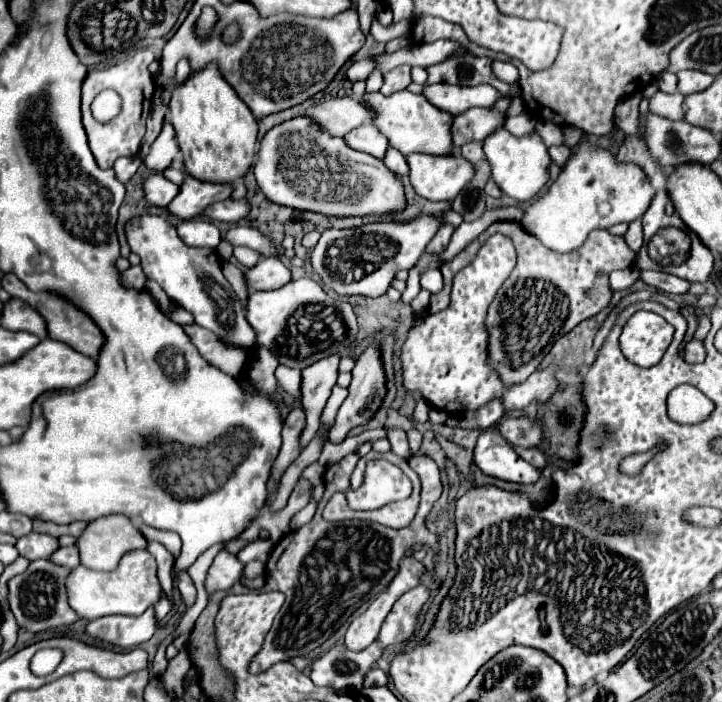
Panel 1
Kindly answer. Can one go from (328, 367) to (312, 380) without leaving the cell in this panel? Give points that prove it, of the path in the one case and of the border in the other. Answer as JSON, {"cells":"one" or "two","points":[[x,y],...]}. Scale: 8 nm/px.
{"cells":"one","points":[[320,372]]}

